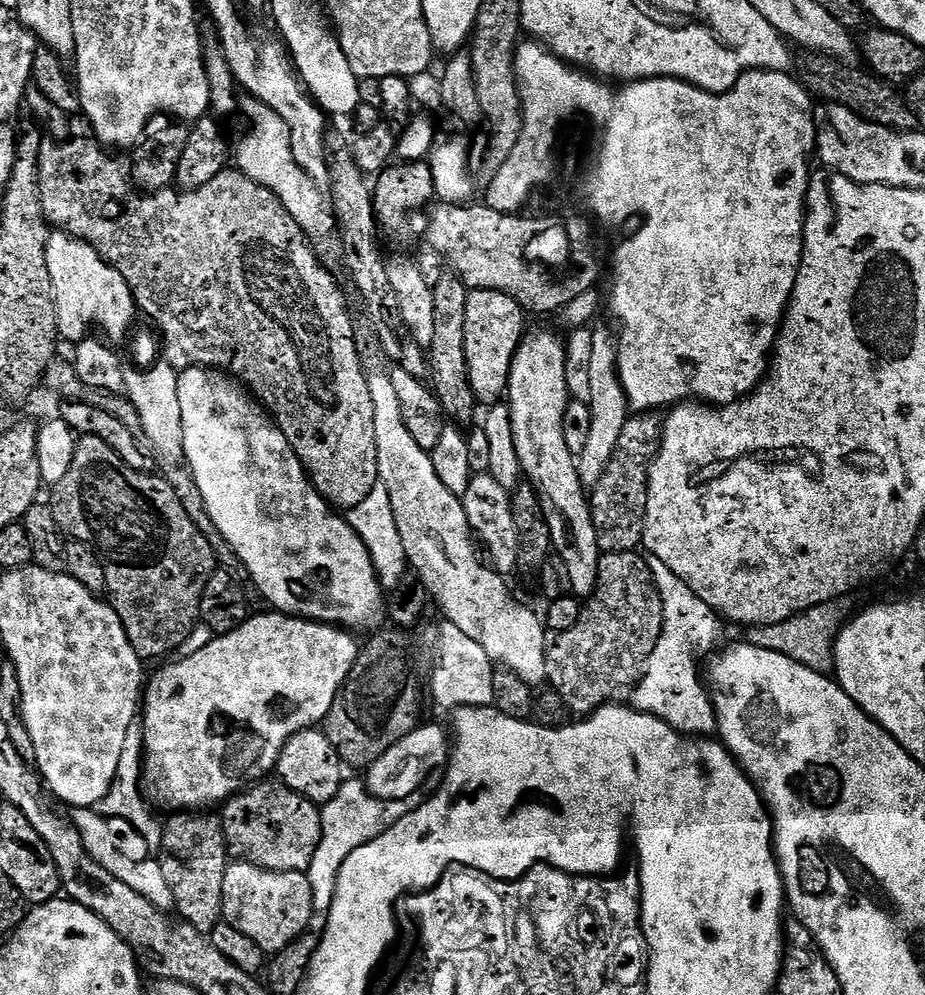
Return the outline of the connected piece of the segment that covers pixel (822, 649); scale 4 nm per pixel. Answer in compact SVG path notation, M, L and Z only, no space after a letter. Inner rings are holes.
M837 598L814 606L810 610L798 613L797 616L786 618L777 624L762 624L747 629L747 643L758 646L762 650L774 650L778 654L786 654L794 662L806 666L821 674L828 674L834 668L834 641L836 633L853 615L851 599Z

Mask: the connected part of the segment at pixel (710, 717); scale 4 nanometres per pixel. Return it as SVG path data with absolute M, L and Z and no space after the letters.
M648 556L647 561L652 580L662 598L664 625L660 631L658 642L650 654L644 675L632 689L630 704L637 712L645 712L666 722L674 731L685 737L704 738L716 732L716 711L712 708L712 697L702 679L702 664L700 668L699 662L696 661L696 648L715 646L716 639L720 636L721 621L718 619L717 613L713 612L710 606L706 606L706 602L702 602L702 598L698 598L698 594L694 594L694 590L690 590L690 586L682 578L678 578L678 574L674 574L674 570L670 570L670 566L666 566L653 556Z

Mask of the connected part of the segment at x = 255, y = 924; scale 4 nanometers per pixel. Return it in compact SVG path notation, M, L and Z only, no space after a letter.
M243 862L229 863L222 878L223 923L242 930L265 954L283 952L302 933L309 931L312 920L312 884L302 872L275 872Z

